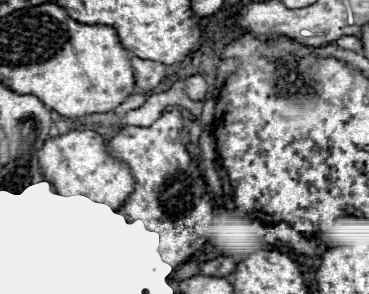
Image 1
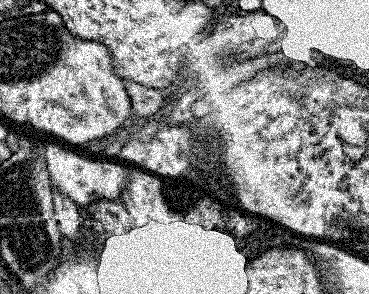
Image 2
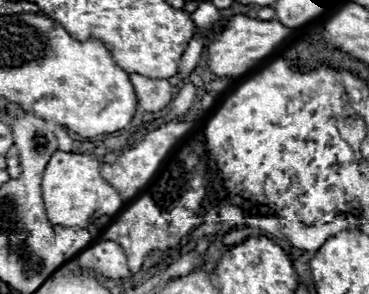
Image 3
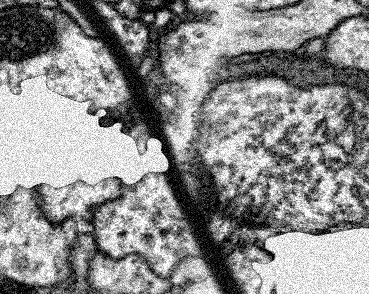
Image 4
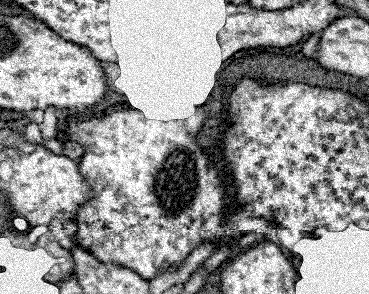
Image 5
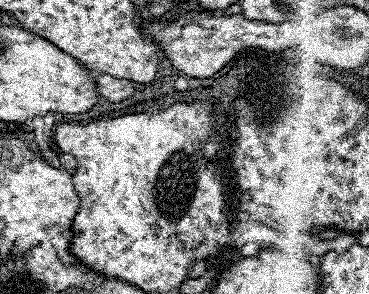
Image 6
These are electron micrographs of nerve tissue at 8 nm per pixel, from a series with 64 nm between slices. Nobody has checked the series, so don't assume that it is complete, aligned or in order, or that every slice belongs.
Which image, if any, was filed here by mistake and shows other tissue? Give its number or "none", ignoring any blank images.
none

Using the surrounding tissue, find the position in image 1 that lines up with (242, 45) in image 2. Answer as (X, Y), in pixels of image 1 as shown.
(246, 34)

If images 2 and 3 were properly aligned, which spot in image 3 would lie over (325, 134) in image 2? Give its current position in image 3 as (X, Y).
(324, 123)

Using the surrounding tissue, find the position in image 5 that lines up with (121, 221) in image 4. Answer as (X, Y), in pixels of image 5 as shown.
(104, 222)

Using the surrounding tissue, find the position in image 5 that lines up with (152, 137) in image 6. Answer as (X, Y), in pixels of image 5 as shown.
(152, 128)

